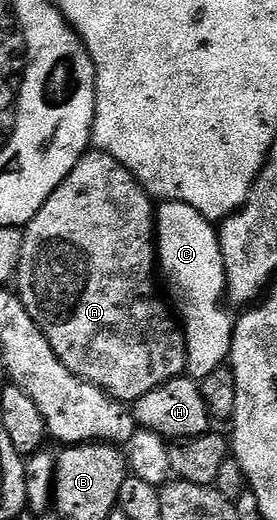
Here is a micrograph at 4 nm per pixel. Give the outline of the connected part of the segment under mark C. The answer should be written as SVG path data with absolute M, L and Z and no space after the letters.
M160 202L155 216L159 273L169 284L172 304L183 326L188 376L200 383L204 377L211 375L211 371L222 368L228 362L233 349L235 317L229 314L230 306L227 304L227 271L221 238L214 222L199 215L195 207L187 207L187 203Z

